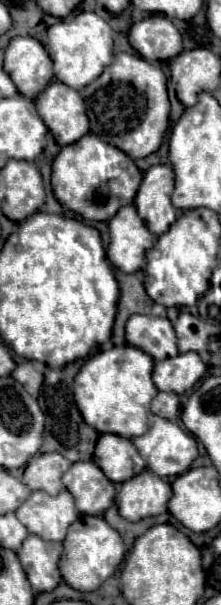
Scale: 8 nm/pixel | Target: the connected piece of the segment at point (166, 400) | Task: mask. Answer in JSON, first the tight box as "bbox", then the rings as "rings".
{"bbox":[151,393,179,421],"rings":[[[159,393],[151,401],[151,413],[159,415],[163,419],[175,421],[179,417],[179,397],[171,395],[171,393]]]}

